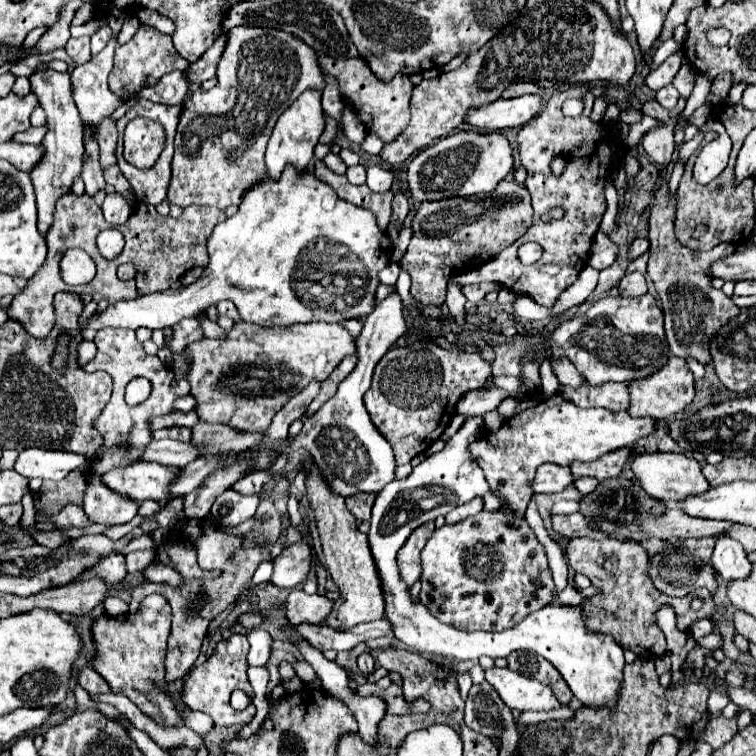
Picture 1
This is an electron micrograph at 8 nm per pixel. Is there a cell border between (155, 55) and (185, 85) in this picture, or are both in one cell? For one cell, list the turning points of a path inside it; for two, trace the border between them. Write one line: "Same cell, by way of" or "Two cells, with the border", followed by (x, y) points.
Two cells, with the border (137, 96), (143, 88), (155, 85), (163, 76), (177, 70), (188, 69)

